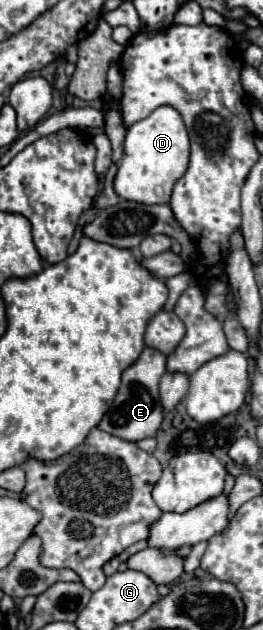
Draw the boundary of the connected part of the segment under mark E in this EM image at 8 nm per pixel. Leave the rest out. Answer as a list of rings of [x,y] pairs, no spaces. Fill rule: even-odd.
[[[145,348],[137,358],[137,362],[123,372],[123,380],[115,396],[115,402],[103,416],[99,428],[129,442],[153,436],[163,420],[163,410],[159,400],[159,380],[163,374],[165,374],[165,354],[161,354],[155,348]]]

